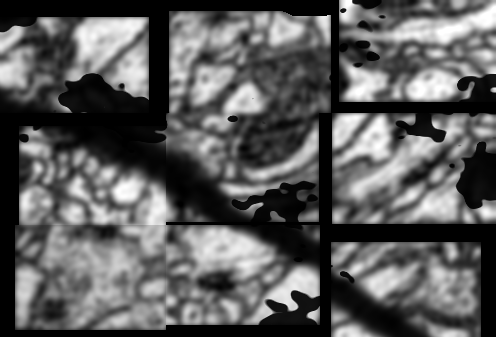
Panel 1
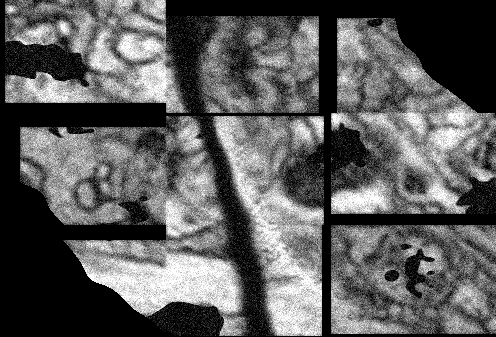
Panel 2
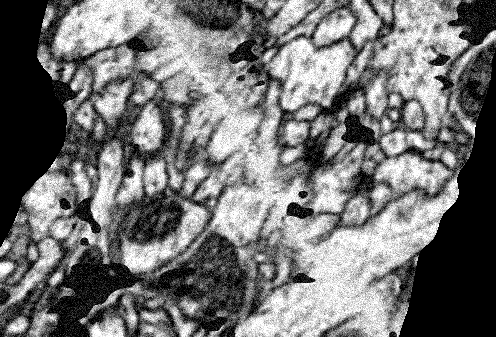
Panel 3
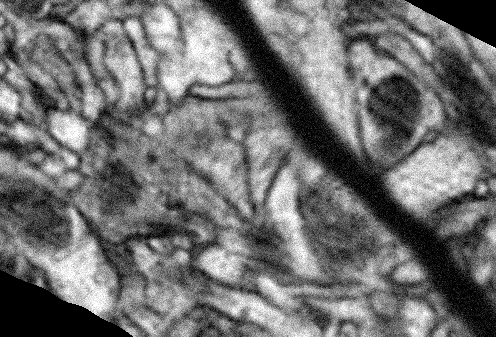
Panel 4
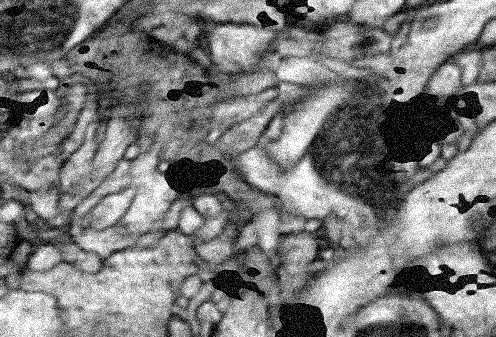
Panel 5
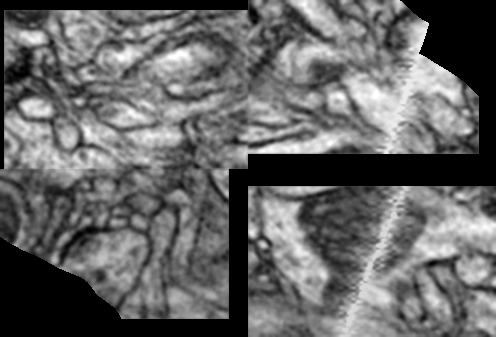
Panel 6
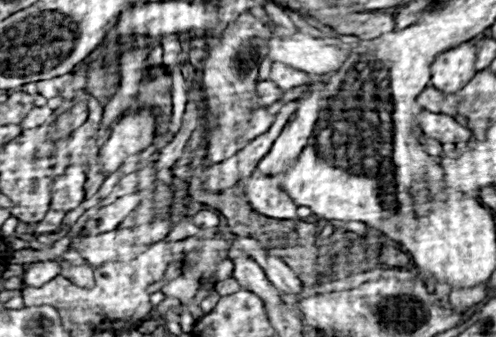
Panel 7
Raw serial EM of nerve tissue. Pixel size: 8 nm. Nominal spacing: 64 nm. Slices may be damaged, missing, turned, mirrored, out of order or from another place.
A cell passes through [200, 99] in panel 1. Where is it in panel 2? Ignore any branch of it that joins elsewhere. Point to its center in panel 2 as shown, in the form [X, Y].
[341, 87]

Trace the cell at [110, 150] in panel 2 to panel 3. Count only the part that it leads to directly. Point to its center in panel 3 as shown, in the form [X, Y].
[377, 104]

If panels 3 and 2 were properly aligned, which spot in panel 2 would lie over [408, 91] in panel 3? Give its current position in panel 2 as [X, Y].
[86, 171]

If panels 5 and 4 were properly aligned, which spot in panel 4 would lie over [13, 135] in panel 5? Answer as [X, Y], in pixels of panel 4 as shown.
[26, 64]

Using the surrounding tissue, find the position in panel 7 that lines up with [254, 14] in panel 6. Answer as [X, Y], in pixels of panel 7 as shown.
[165, 67]

